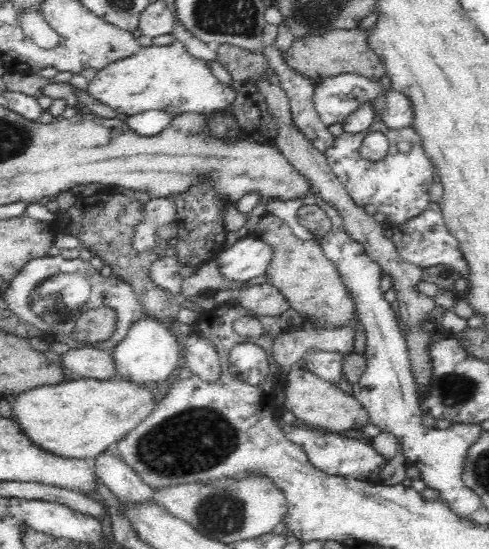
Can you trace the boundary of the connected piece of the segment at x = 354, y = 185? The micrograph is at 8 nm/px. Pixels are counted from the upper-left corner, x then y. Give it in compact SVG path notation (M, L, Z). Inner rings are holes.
M377 118L367 131L355 134L343 132L335 137L332 145L324 152L333 174L345 185L351 200L361 207L375 206L377 212L385 214L391 225L405 224L419 216L430 203L431 185L437 179L431 159L427 157L419 134L413 127L390 129ZM367 132L381 132L389 141L387 158L377 162L366 161L359 147Z

